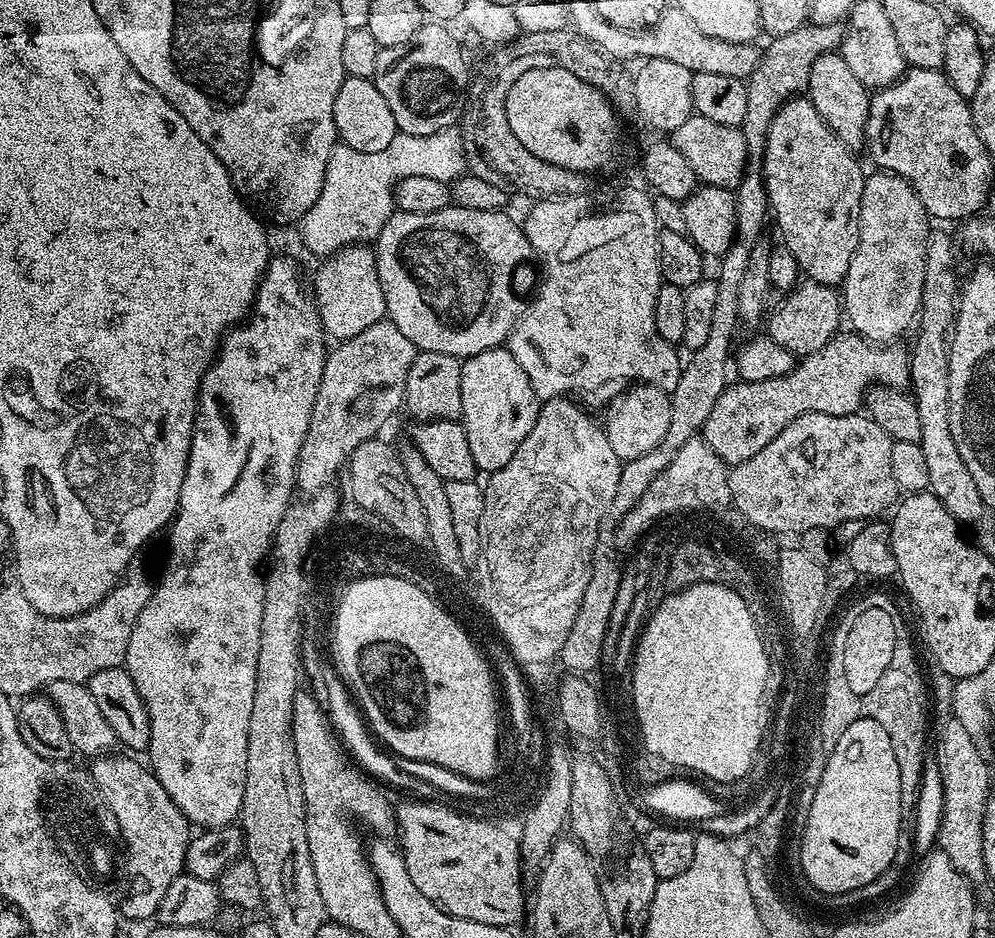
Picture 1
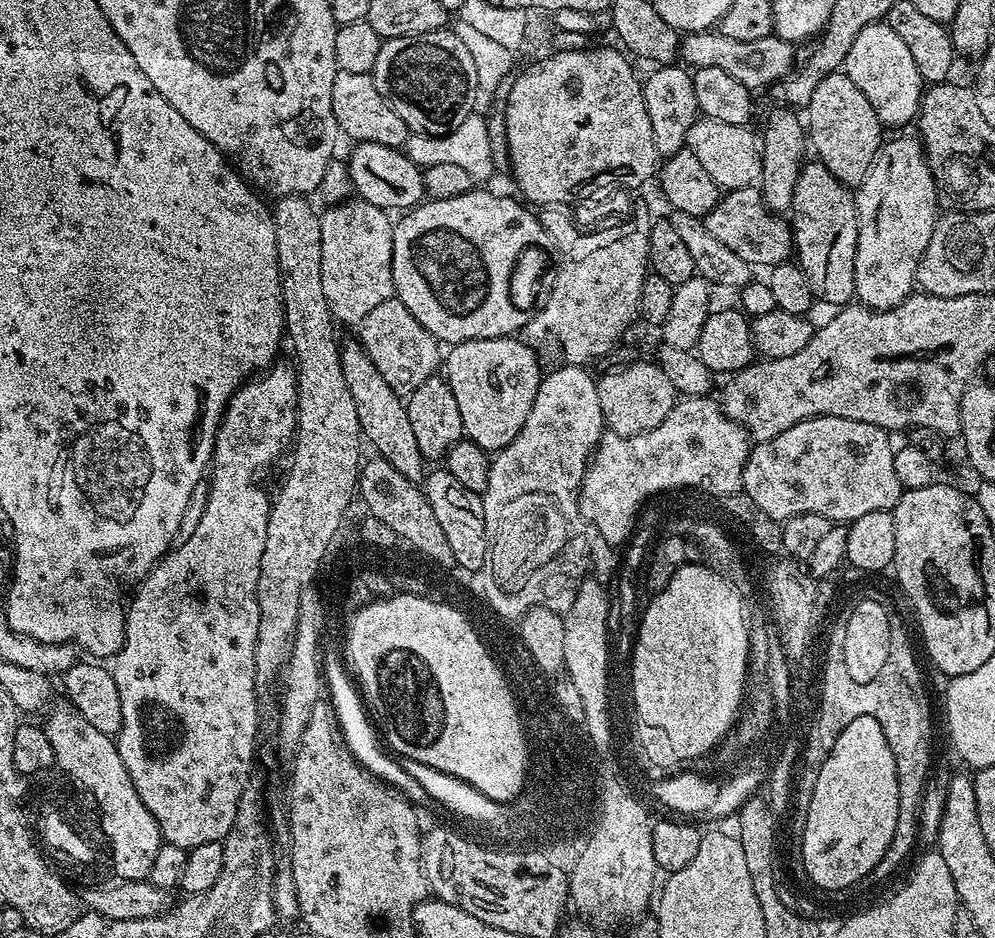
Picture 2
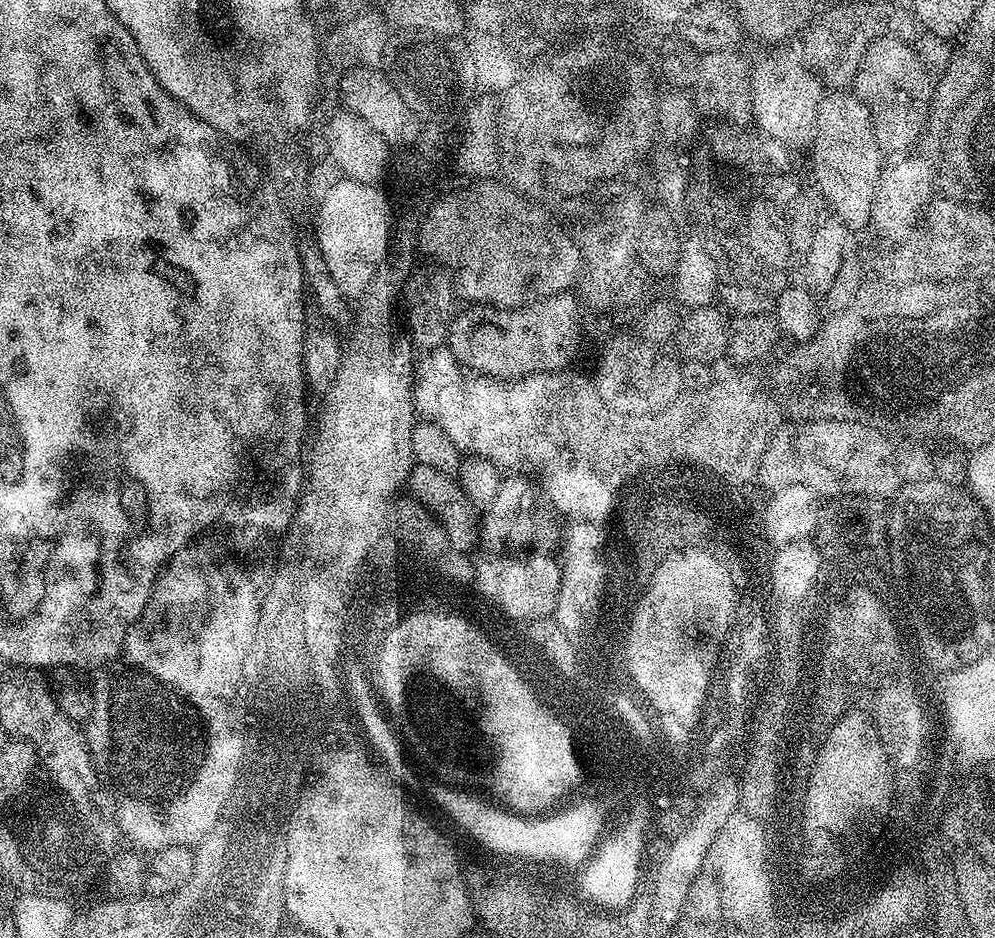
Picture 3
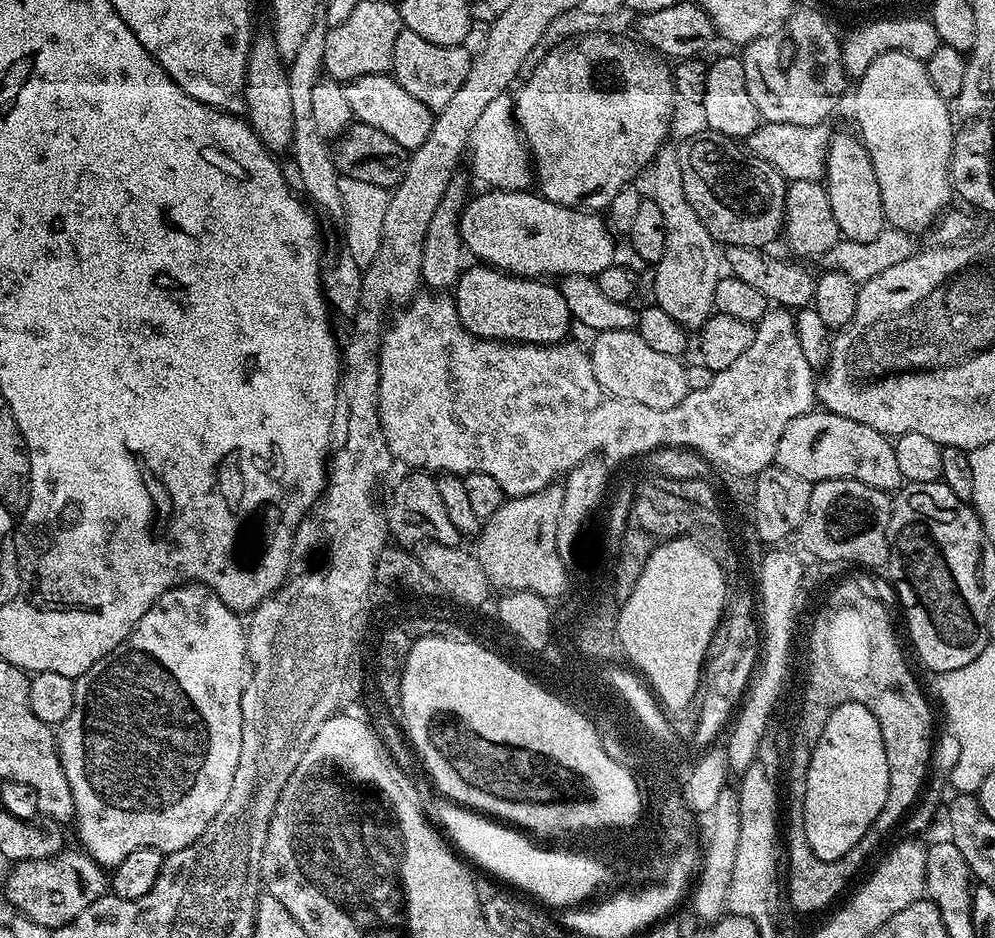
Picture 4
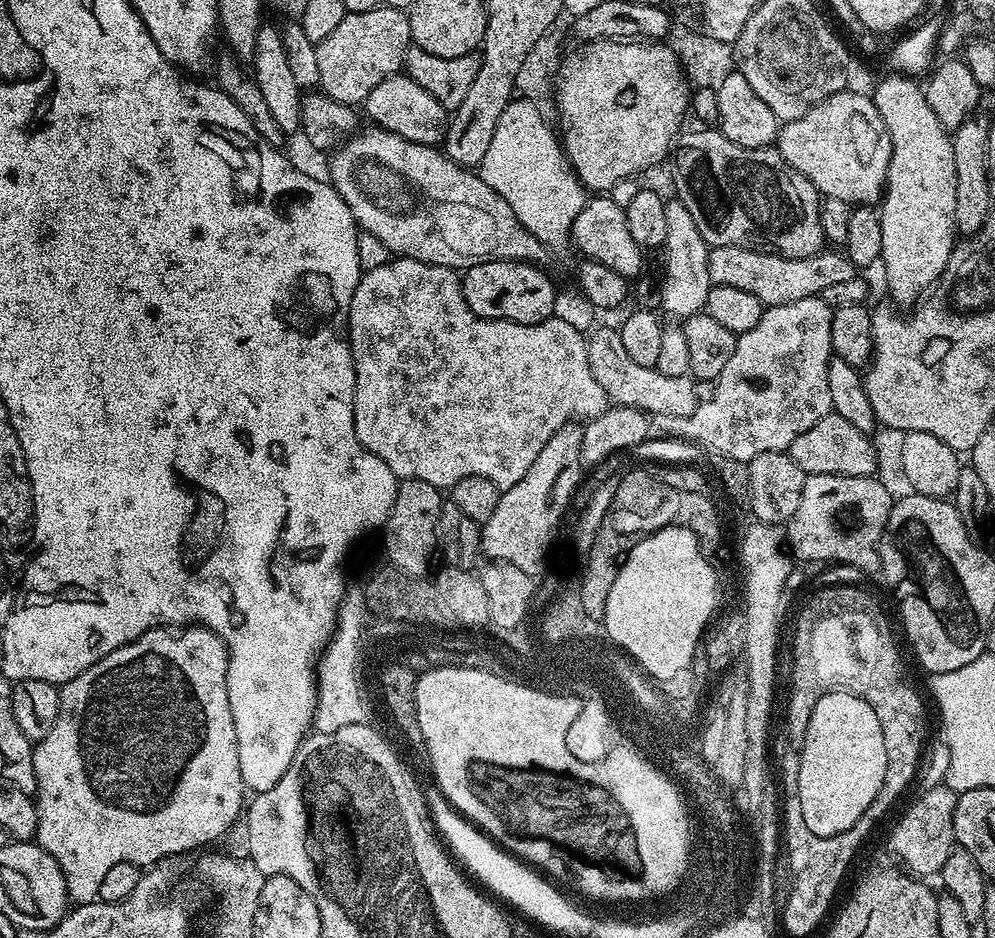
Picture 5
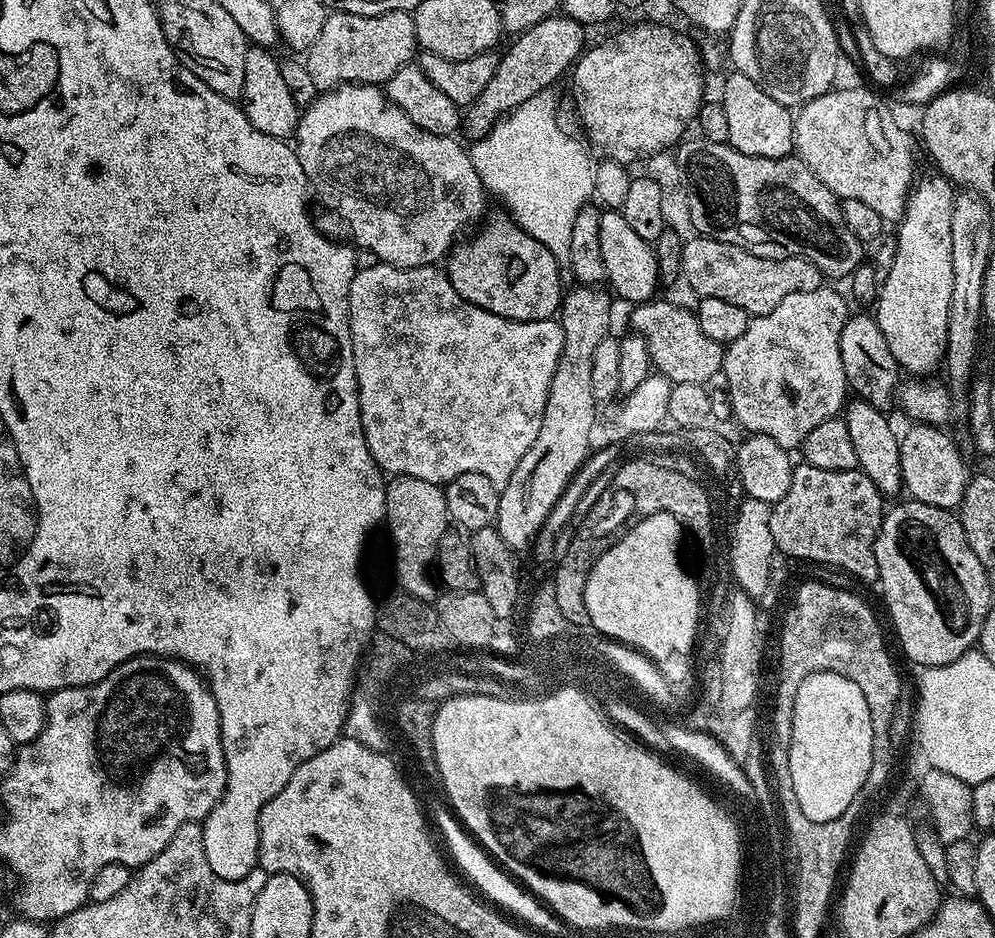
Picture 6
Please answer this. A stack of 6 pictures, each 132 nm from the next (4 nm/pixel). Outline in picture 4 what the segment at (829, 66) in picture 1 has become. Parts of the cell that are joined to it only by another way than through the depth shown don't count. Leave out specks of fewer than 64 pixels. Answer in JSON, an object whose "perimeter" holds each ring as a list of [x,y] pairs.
{"perimeter":[[[837,131],[833,135],[832,140],[828,143],[828,157],[824,163],[824,178],[823,183],[826,185],[828,190],[828,197],[830,198],[830,210],[834,213],[834,222],[838,222],[838,230],[840,231],[841,237],[846,240],[853,240],[854,242],[871,242],[873,238],[878,238],[878,234],[882,234],[886,227],[886,221],[884,218],[884,207],[882,206],[882,190],[878,190],[878,174],[874,174],[874,166],[872,165],[872,159],[870,154],[864,148],[864,142],[860,139],[859,135],[853,134],[852,136],[848,132]]]}

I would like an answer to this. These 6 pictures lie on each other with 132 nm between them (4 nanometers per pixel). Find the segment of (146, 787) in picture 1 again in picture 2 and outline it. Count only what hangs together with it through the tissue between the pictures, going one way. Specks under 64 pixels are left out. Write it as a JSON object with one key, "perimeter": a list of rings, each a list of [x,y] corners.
{"perimeter":[[[61,702],[54,708],[47,713],[48,721],[43,721],[42,727],[46,738],[50,738],[50,746],[54,746],[57,764],[88,784],[99,797],[105,811],[104,827],[118,846],[116,868],[121,881],[147,881],[162,843],[160,827],[154,814],[146,810],[142,798],[138,798],[138,790],[134,790],[134,782],[130,782],[130,774],[126,774],[126,762],[122,762],[122,754],[118,754],[115,739],[90,726],[72,704]]]}

